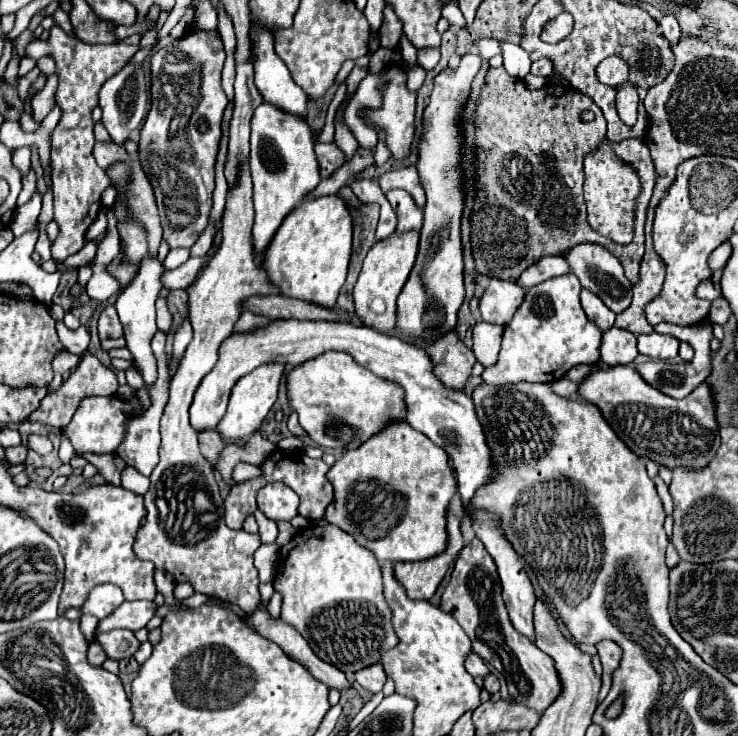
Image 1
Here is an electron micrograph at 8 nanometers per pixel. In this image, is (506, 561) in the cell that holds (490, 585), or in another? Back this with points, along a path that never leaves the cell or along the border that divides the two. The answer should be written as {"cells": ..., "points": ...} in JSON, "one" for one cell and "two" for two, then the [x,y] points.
{"cells":"two","points":[[476,537],[482,541],[482,544],[484,544],[486,550],[496,563],[502,585],[502,596],[509,619],[515,631],[519,632]]}

